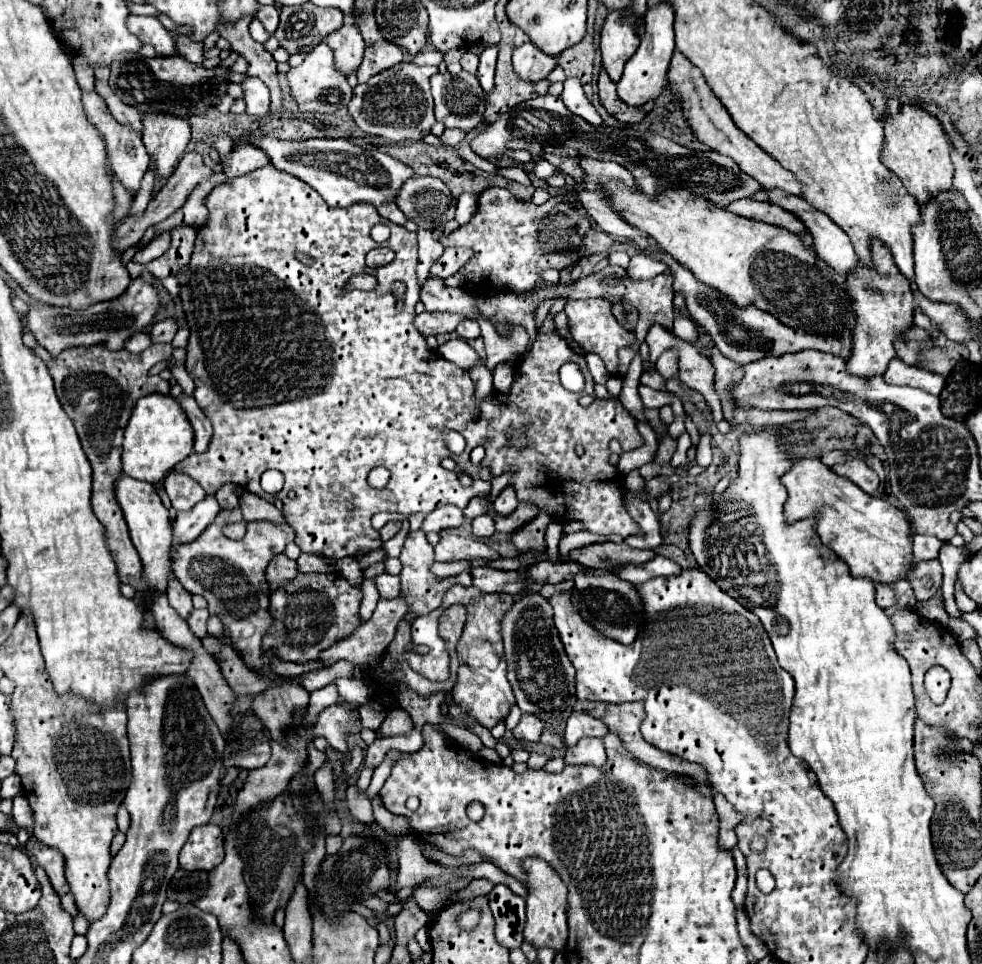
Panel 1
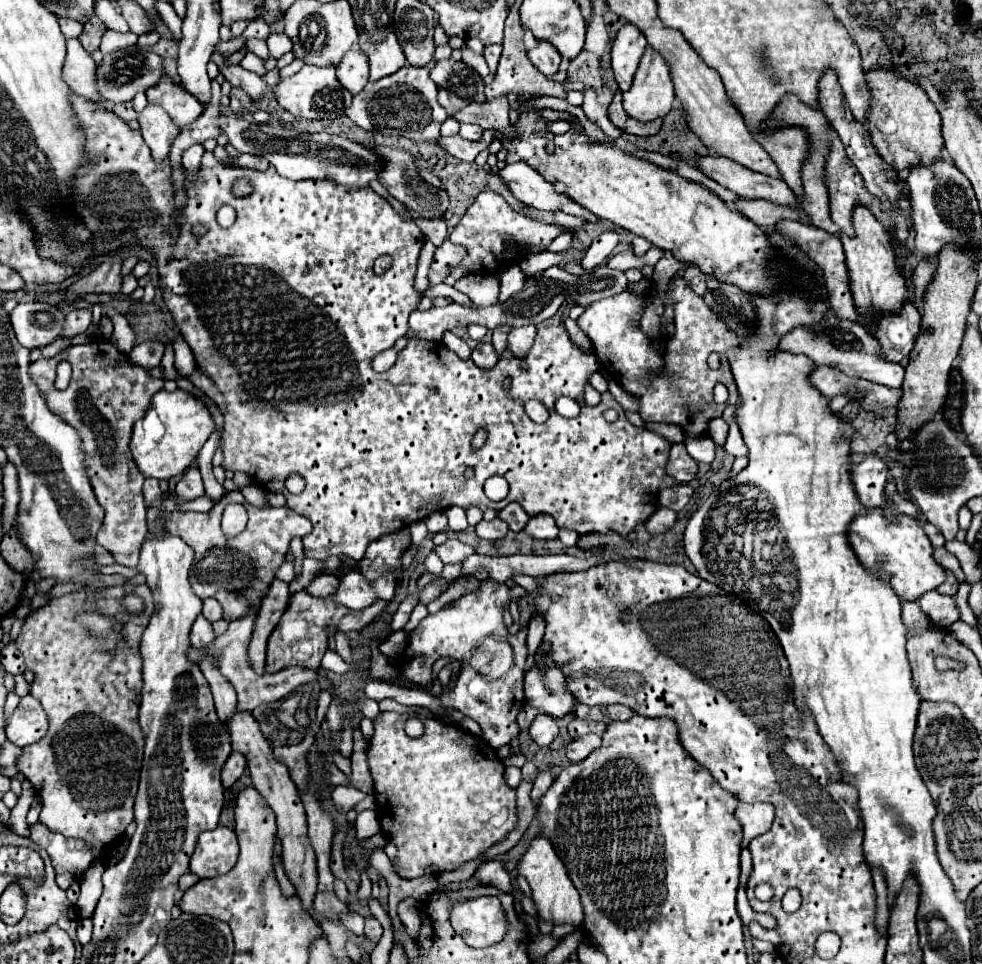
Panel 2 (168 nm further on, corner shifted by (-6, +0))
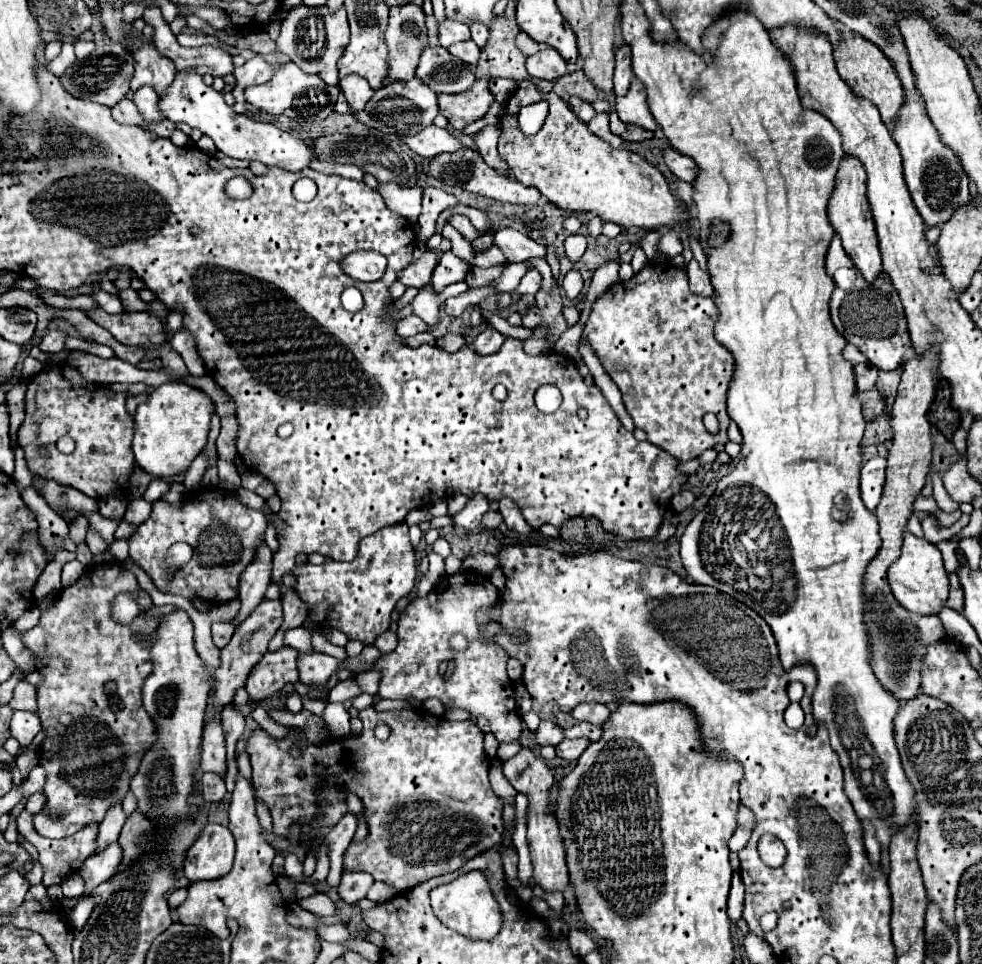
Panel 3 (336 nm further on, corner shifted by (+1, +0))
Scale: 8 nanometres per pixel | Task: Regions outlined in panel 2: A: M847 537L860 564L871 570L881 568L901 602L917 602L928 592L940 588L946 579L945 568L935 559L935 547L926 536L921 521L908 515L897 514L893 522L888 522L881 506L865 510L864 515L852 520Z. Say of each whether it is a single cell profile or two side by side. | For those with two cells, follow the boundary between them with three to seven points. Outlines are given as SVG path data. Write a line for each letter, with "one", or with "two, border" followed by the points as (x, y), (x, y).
A: one

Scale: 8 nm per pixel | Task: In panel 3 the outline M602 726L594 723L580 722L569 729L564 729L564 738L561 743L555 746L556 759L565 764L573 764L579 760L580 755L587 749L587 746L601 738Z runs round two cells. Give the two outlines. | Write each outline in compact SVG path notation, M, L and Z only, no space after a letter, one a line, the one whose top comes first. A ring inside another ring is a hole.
M580 722L569 727L569 729L564 729L564 738L586 737L592 742L599 740L602 734L602 726L589 722Z
M586 737L563 738L563 741L555 746L555 750L557 752L556 759L559 761L561 759L565 759L565 761L561 761L565 764L576 763L576 761L579 760L580 755L591 743L592 741Z

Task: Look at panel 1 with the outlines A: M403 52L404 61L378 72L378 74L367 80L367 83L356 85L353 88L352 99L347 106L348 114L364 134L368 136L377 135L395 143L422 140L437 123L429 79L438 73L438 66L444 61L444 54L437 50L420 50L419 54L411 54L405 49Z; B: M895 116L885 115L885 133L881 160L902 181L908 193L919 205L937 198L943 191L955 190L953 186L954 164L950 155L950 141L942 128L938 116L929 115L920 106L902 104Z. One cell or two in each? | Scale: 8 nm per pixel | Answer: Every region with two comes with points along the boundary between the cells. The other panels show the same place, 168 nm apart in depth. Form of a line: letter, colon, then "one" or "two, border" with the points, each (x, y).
A: two, border (405, 60), (418, 65), (435, 65), (437, 67)
B: one

